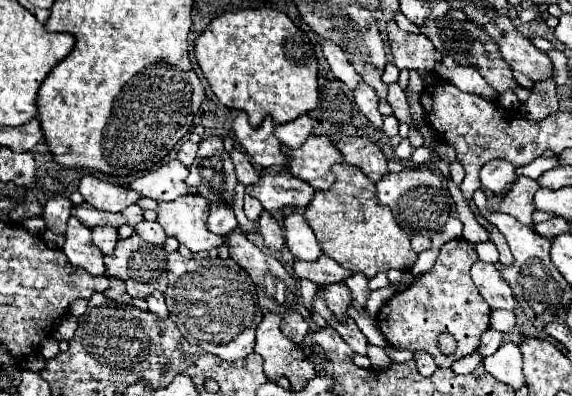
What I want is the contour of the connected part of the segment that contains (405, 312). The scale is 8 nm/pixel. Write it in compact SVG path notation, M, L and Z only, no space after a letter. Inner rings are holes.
M448 241L438 255L436 267L412 281L410 287L396 293L376 315L376 323L388 343L396 349L426 351L434 357L438 367L452 367L454 361L474 353L480 345L482 333L490 325L490 307L476 291L476 285L470 279L470 267L476 261L476 251L464 241ZM440 333L452 333L458 341L454 355L442 355L436 343Z

